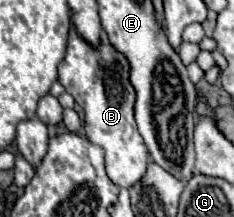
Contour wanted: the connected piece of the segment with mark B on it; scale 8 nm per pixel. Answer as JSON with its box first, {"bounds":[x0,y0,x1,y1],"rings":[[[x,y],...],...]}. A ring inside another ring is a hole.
{"bounds":[58,26,148,188],"rings":[[[70,26],[66,56],[58,66],[58,82],[74,96],[76,104],[82,106],[86,136],[92,144],[104,148],[106,172],[110,180],[124,188],[136,184],[142,178],[142,172],[146,172],[148,152],[134,120],[136,90],[130,82],[128,58],[106,42],[92,46],[76,32],[74,26]]]}

